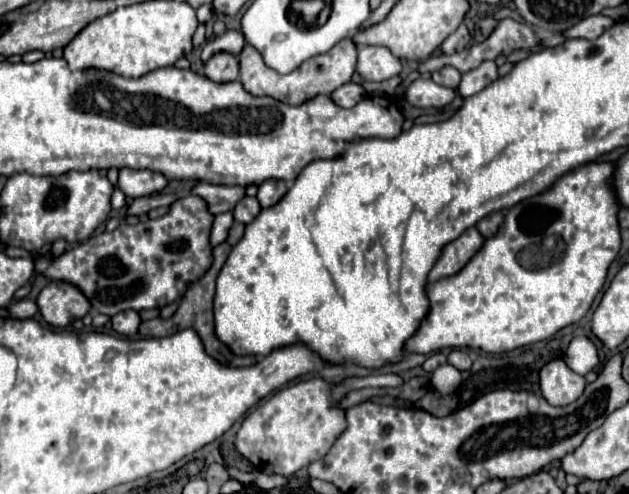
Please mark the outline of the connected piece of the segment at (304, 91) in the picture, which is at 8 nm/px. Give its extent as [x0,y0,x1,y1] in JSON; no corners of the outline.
[238,38,358,106]

